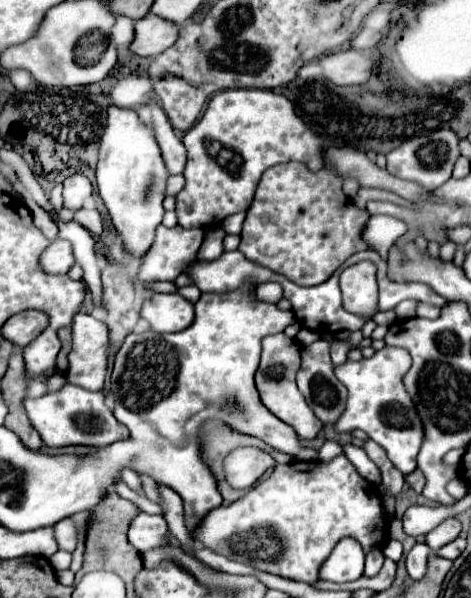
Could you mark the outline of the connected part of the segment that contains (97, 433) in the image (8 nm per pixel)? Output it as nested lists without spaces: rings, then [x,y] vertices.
[[[64,384],[64,388],[54,394],[44,394],[40,398],[26,398],[24,406],[32,420],[32,426],[40,432],[44,444],[48,446],[80,444],[100,448],[130,436],[128,428],[122,422],[118,422],[112,410],[104,404],[102,392],[90,392],[74,384]]]

